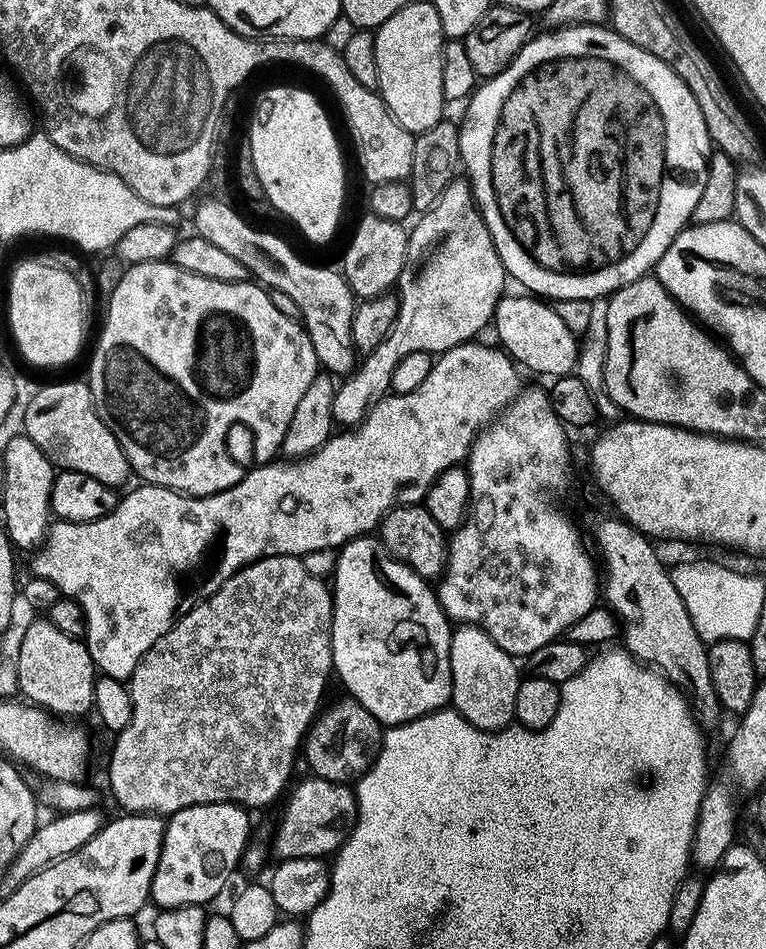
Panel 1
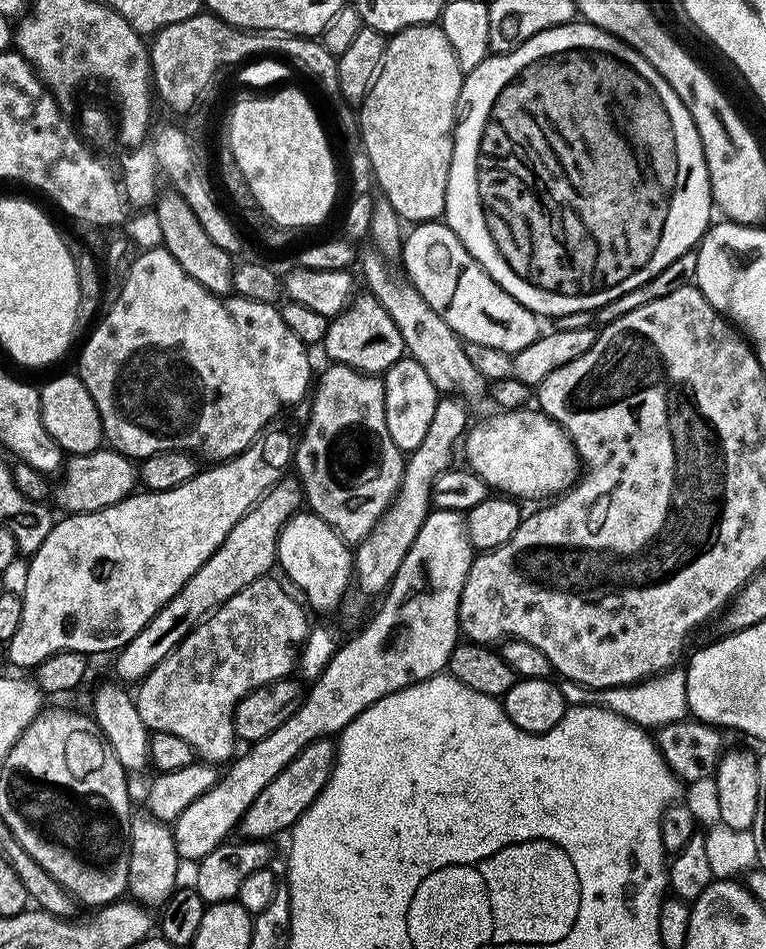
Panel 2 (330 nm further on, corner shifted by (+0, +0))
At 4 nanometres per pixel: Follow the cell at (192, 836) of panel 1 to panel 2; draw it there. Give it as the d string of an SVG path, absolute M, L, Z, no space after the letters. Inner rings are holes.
M331 739L315 740L305 746L298 758L294 758L294 762L290 762L290 766L286 766L282 774L278 774L278 778L274 778L270 786L266 786L262 794L258 794L258 798L254 798L242 821L244 836L270 838L268 836L276 836L279 832L287 833L298 822L301 814L312 805L314 798L322 794L335 761L336 744Z

